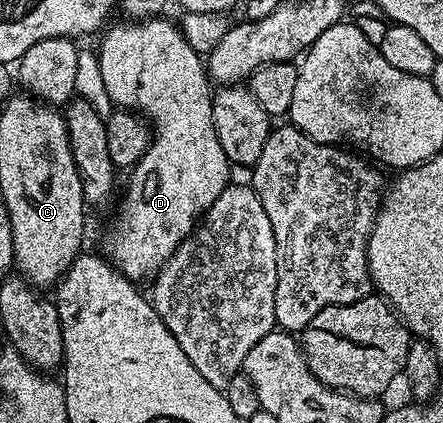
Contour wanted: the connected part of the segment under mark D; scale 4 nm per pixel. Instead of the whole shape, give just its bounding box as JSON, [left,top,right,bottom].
[96,17,231,281]

